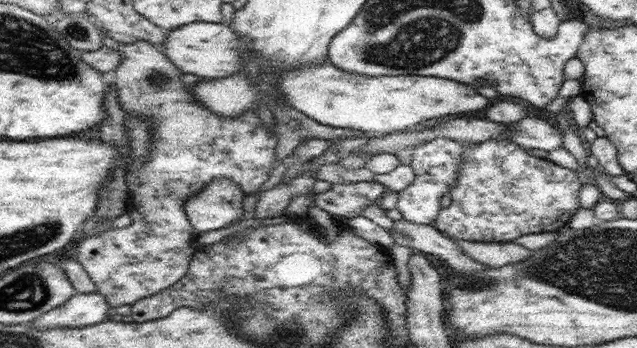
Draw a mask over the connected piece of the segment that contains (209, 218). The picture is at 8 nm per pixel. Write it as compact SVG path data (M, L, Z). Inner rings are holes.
M215 178L200 192L193 194L191 198L185 200L186 216L188 216L188 220L193 229L196 229L200 233L225 228L236 219L243 218L245 212L242 208L242 200L246 195L240 188L240 185L232 182L232 180Z

